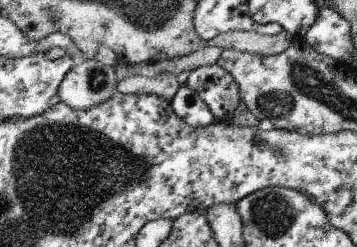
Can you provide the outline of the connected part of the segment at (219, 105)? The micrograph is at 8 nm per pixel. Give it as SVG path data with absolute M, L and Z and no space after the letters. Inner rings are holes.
M218 63L191 70L186 85L196 91L207 104L215 122L230 122L242 101L234 77Z

